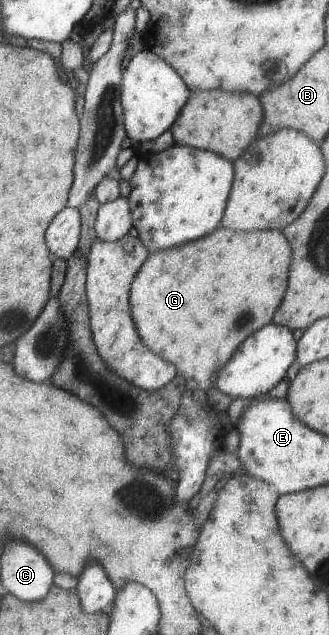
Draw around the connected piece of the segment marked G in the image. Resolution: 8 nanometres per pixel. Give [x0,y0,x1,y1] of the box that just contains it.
[128,228,291,393]

